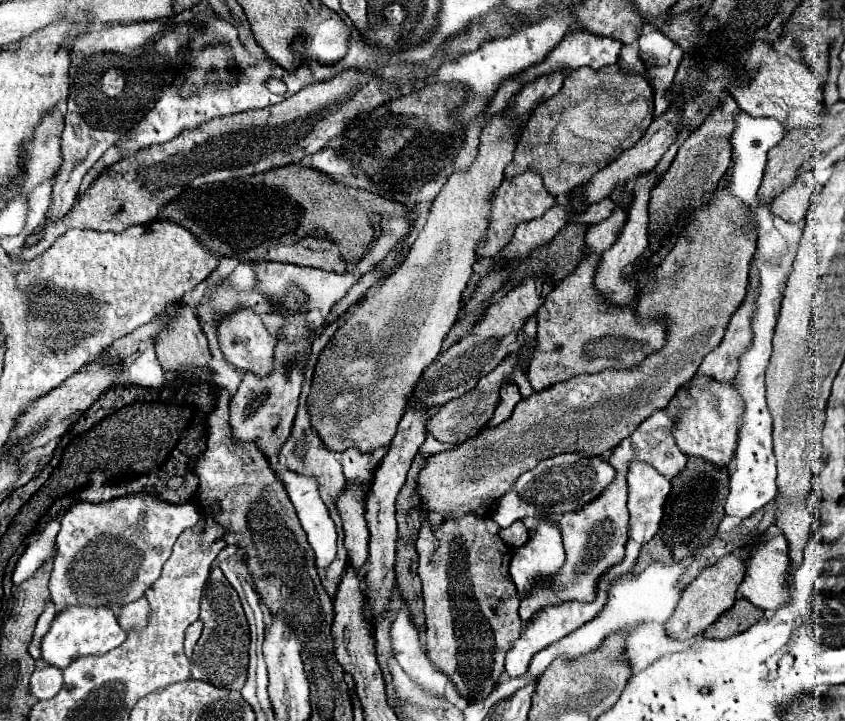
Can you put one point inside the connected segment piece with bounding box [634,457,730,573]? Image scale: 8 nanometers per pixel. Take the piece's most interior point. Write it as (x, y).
(695, 506)

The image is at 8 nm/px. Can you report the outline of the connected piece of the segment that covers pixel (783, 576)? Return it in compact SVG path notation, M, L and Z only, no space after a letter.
M764 535L760 549L752 555L750 567L746 569L746 577L738 589L738 595L750 599L752 605L762 609L780 609L792 603L792 579L788 573L788 541L784 535Z

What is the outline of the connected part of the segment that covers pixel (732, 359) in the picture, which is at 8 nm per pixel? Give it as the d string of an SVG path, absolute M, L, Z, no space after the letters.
M754 287L754 295L746 297L744 303L740 305L740 309L732 315L728 327L726 327L726 335L720 341L720 345L710 351L696 375L704 375L708 379L720 381L720 383L728 383L730 379L734 379L736 375L736 359L740 357L740 351L744 351L744 347L748 347L748 343L752 341L752 331L750 331L750 317L752 317L752 307L756 301L756 287Z

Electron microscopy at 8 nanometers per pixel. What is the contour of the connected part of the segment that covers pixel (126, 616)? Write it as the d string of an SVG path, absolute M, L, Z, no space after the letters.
M142 597L134 603L128 603L120 609L120 617L118 623L124 627L124 631L128 629L144 629L146 627L146 617L150 615L150 605L148 601Z

